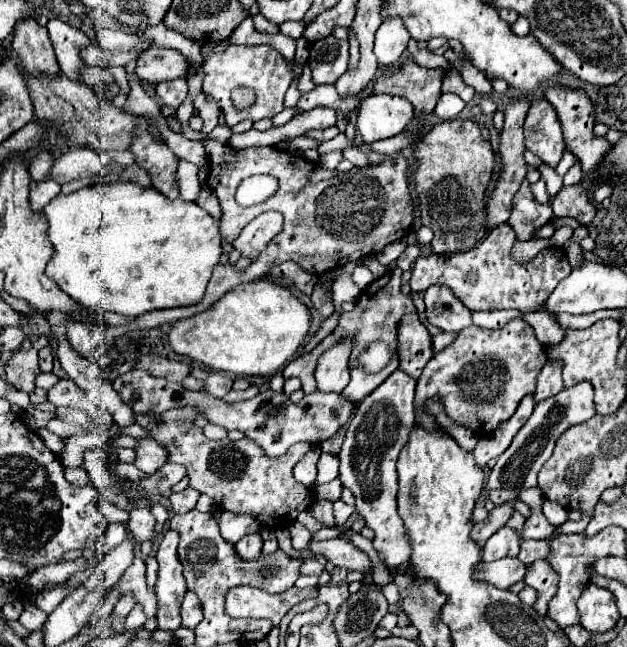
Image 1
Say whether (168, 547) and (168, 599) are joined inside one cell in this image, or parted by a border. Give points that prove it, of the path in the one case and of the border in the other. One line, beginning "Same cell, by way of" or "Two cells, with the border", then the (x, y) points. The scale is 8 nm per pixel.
Same cell, by way of (166, 573)

